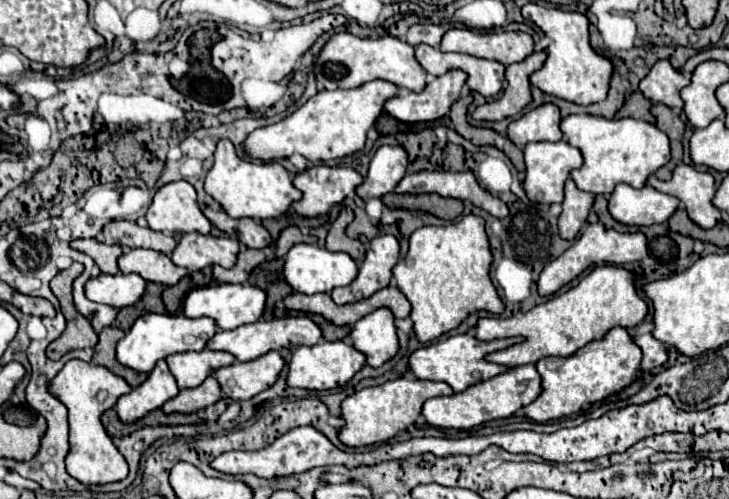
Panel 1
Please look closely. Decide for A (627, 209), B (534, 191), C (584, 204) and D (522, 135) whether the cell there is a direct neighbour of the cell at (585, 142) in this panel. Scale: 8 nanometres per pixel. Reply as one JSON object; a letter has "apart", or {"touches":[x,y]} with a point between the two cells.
{"A":{"touches":[626,184]},"B":{"touches":[580,154]},"C":{"touches":[580,188]},"D":{"touches":[560,129]}}

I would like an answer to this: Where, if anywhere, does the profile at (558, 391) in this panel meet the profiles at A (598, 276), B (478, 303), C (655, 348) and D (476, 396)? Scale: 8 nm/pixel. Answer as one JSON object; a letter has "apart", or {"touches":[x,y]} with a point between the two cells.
{"A":{"touches":[581,346]},"B":"apart","C":{"touches":[642,354]},"D":{"touches":[541,385]}}

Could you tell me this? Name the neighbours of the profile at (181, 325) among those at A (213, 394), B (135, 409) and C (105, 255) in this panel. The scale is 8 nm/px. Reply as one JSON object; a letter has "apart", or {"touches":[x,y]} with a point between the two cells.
{"A":"apart","B":{"touches":[155,364]},"C":"apart"}

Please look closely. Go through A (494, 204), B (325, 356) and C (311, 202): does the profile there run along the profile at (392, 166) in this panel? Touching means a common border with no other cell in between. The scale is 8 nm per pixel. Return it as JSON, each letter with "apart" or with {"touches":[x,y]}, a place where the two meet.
{"A":{"touches":[398,182]},"B":"apart","C":{"touches":[359,184]}}

